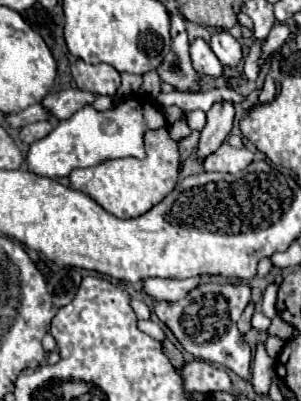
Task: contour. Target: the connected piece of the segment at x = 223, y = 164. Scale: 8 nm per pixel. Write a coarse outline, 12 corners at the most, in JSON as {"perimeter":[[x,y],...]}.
{"perimeter":[[222,144],[204,160],[206,172],[236,174],[252,162],[248,148]]}

